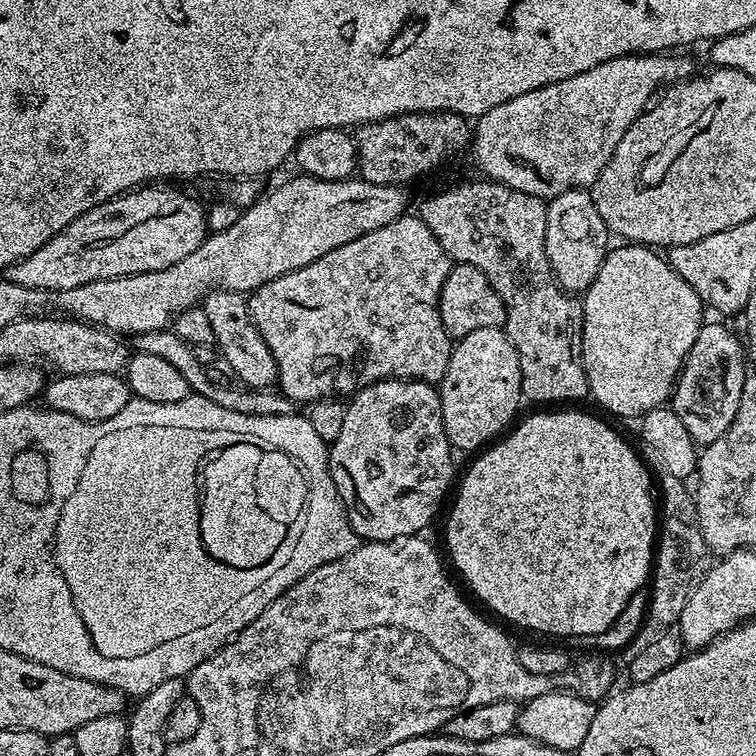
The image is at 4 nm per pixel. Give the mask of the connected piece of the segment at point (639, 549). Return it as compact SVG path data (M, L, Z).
M540 410L537 416L528 416L524 421L521 419L503 439L485 447L475 457L477 460L469 466L460 489L459 484L455 489L456 501L453 502L452 513L448 516L447 559L450 564L452 559L451 567L456 567L461 578L468 583L467 591L472 591L485 604L483 607L489 613L497 612L501 621L509 620L520 628L545 632L548 636L587 638L606 630L606 626L610 626L610 622L614 622L614 618L622 614L626 602L630 602L634 593L641 591L649 583L654 565L654 549L658 541L658 500L655 495L652 497L653 473L633 445L632 449L614 429L608 428L606 421L599 420L588 412L560 411L564 410Z

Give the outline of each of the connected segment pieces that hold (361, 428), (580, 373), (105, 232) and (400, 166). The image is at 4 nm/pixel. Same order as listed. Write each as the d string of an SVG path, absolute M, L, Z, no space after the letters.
M380 380L355 393L344 409L342 431L330 442L328 469L356 537L371 542L421 535L435 518L448 487L449 492L453 487L452 455L454 449L446 438L437 385L421 380Z
M479 178L480 180L464 180L461 184L456 184L453 188L448 188L445 192L436 192L429 200L424 200L418 209L418 215L422 222L426 222L426 226L430 228L430 234L434 234L434 238L438 238L438 242L442 246L442 250L446 250L448 259L458 264L469 264L478 270L482 270L482 274L486 274L486 278L494 286L496 293L502 298L504 309L506 310L506 318L504 319L504 333L510 338L510 342L514 342L514 350L518 350L518 366L522 366L522 393L532 400L537 400L540 406L560 406L563 400L580 400L583 396L589 395L588 379L586 378L586 370L584 369L584 355L582 354L582 334L584 333L584 306L579 295L564 291L560 287L560 283L554 278L552 267L548 265L546 258L546 210L547 203L541 197L534 194L522 194L522 190L514 190L505 184L499 184L496 180L487 178Z
M141 186L123 196L115 196L112 200L102 202L86 214L74 218L70 226L66 226L54 238L26 258L3 269L3 279L14 282L18 286L30 286L47 292L74 290L74 286L82 286L91 280L109 280L115 276L133 276L166 270L166 266L174 266L174 262L182 262L186 254L194 254L198 246L202 246L205 236L209 235L206 208L192 196L179 192L176 186Z
M411 112L375 120L355 129L359 179L375 184L411 185L411 180L436 168L447 156L469 147L473 129L465 117L453 112Z

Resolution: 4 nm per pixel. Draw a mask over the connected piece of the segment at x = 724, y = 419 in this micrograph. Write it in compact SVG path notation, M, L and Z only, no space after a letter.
M701 323L698 338L694 338L694 346L690 346L670 397L670 407L678 418L682 418L697 446L712 444L730 430L734 414L738 414L738 406L742 402L746 375L744 364L746 348L741 337L739 340L724 324Z

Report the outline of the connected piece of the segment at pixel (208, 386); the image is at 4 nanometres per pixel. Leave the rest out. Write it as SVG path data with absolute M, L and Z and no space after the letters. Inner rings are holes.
M171 327L159 328L153 332L137 332L131 337L131 347L136 352L142 354L154 354L157 358L162 358L170 362L170 366L175 366L182 373L182 378L186 378L189 389L195 395L202 398L210 398L210 402L218 402L218 406L223 406L226 410L232 410L234 414L240 416L291 416L294 412L294 405L290 398L286 398L284 393L272 388L249 388L247 386L237 386L232 384L215 384L209 369L202 362L194 358L192 345L182 342L178 334L174 334Z

